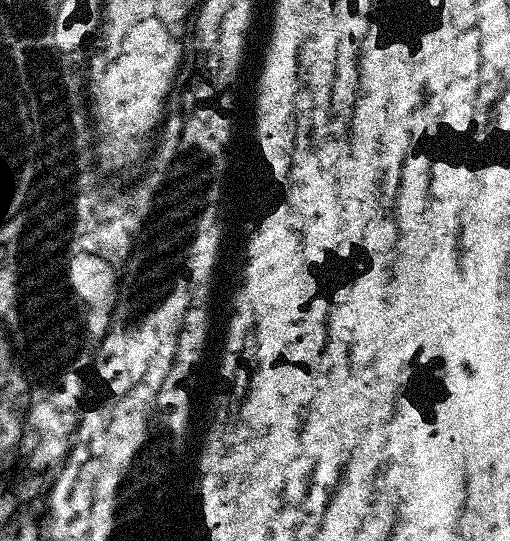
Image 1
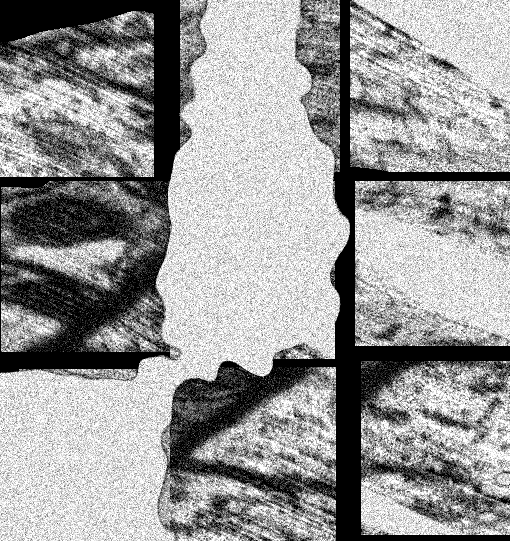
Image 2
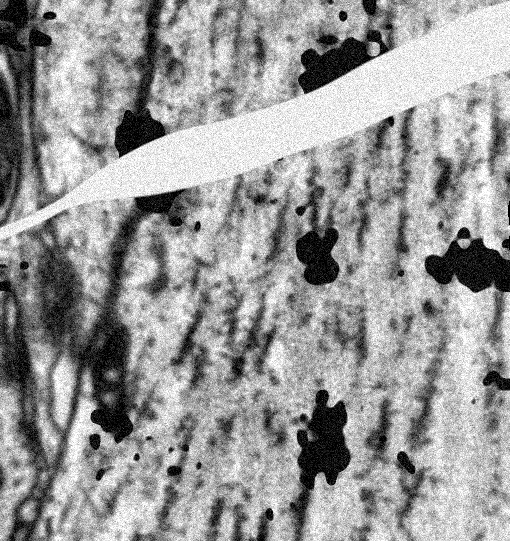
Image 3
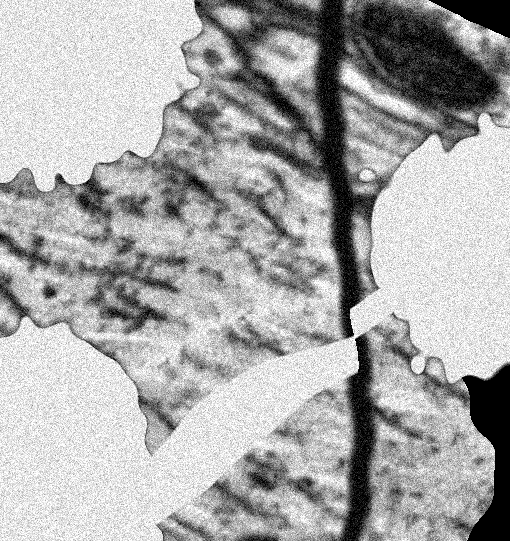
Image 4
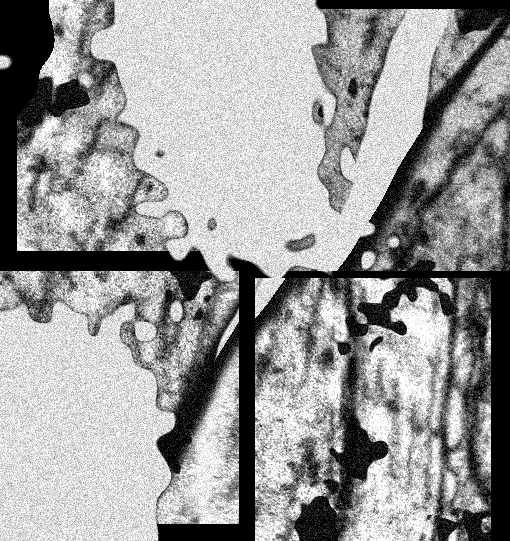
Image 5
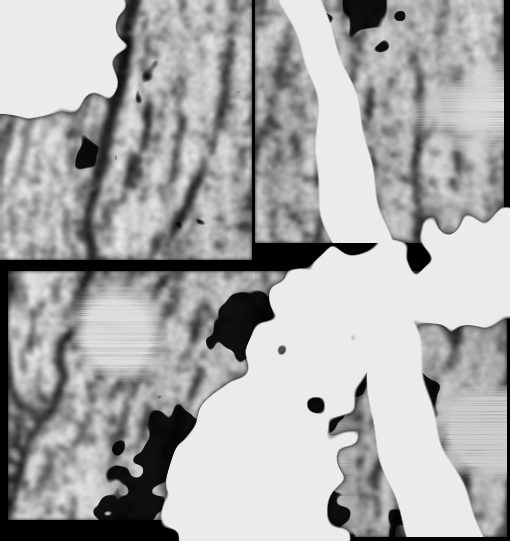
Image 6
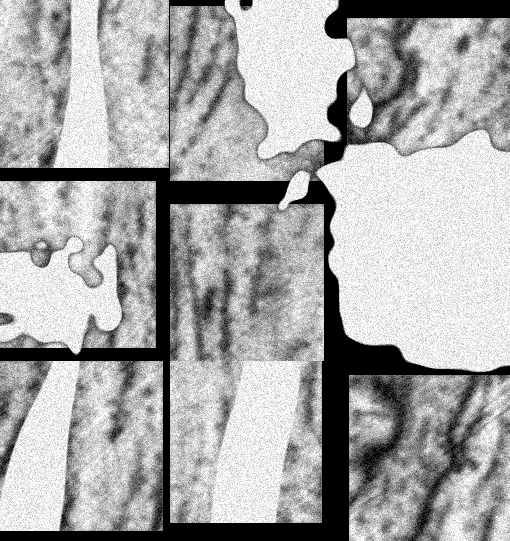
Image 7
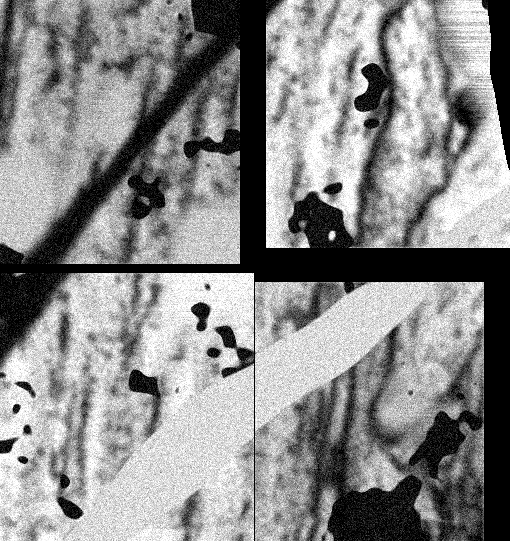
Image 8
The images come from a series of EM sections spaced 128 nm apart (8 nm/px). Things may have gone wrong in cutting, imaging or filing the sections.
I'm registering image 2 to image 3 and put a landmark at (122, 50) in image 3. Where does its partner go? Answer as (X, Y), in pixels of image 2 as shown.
(275, 449)

